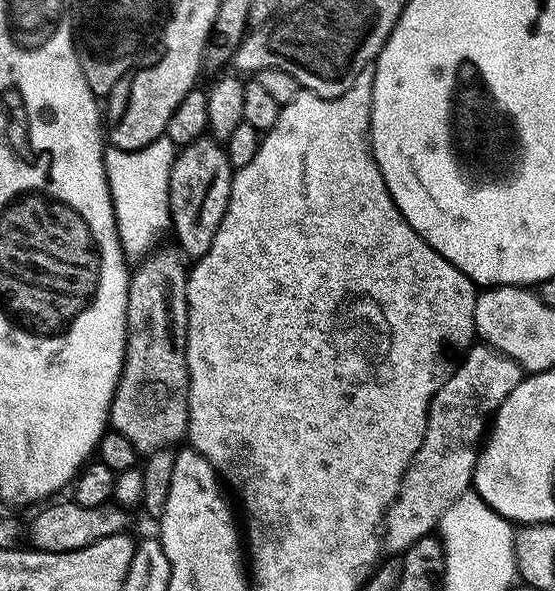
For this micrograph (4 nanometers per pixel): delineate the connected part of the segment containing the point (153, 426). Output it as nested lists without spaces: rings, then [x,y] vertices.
[[[176,248],[161,249],[148,254],[140,262],[138,269],[132,270],[127,291],[127,327],[125,328],[125,366],[121,369],[121,378],[117,384],[116,395],[113,396],[113,406],[109,409],[111,425],[116,432],[121,433],[132,443],[138,454],[150,455],[161,449],[168,449],[186,440],[189,432],[189,372],[187,371],[187,261]]]

